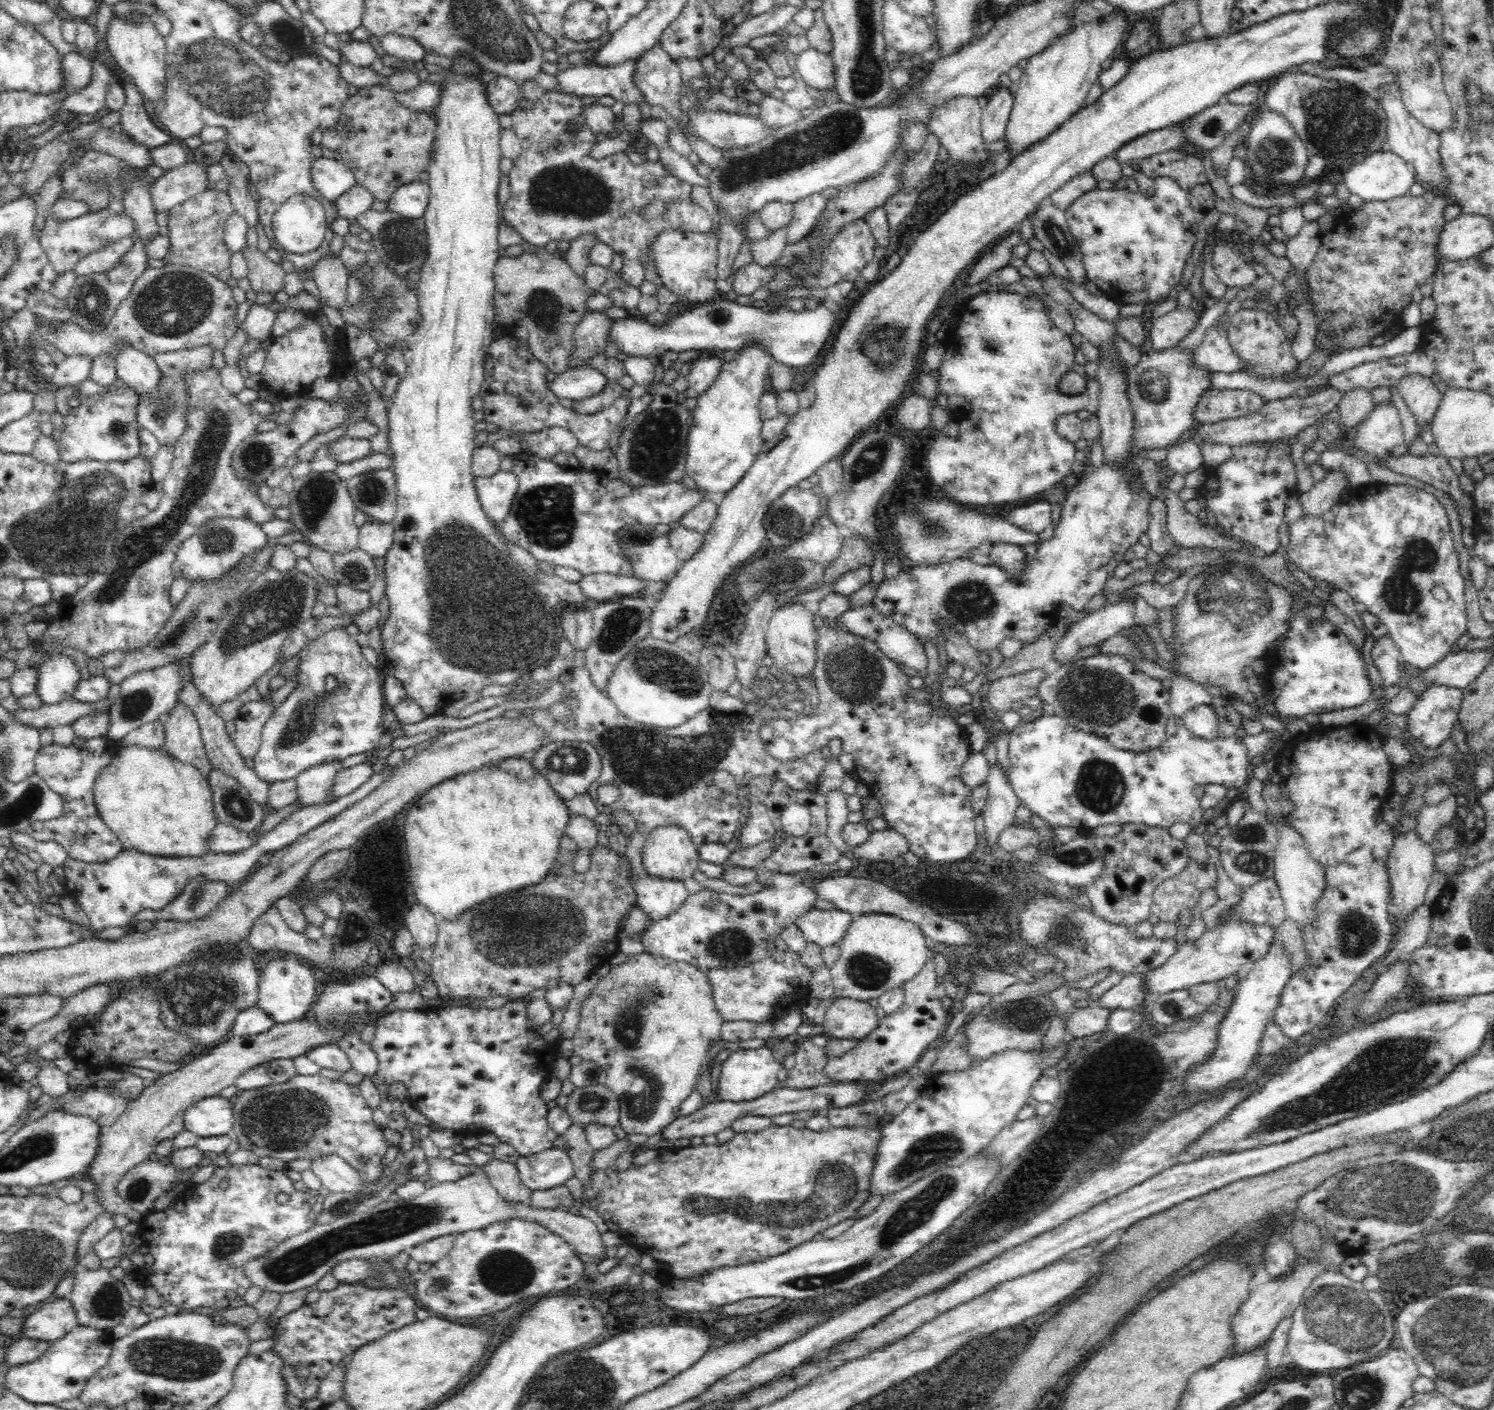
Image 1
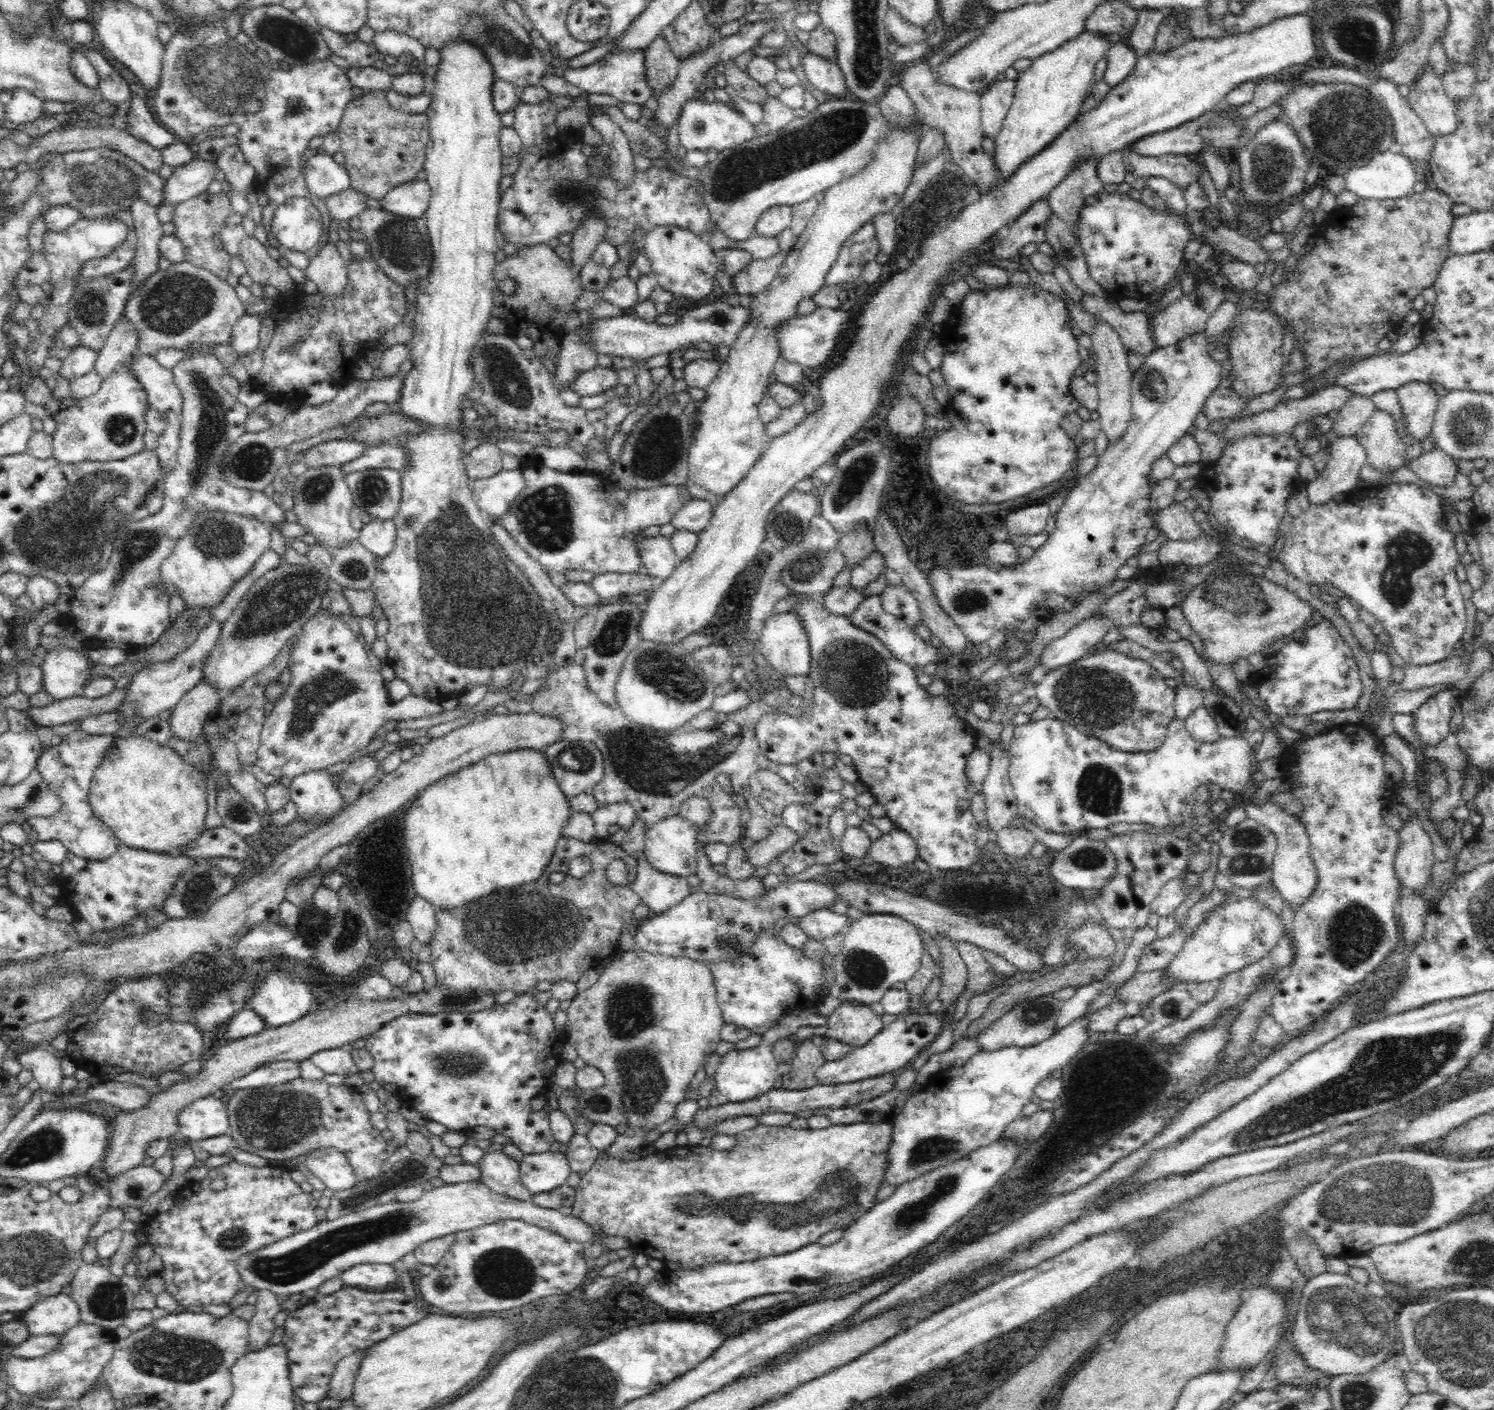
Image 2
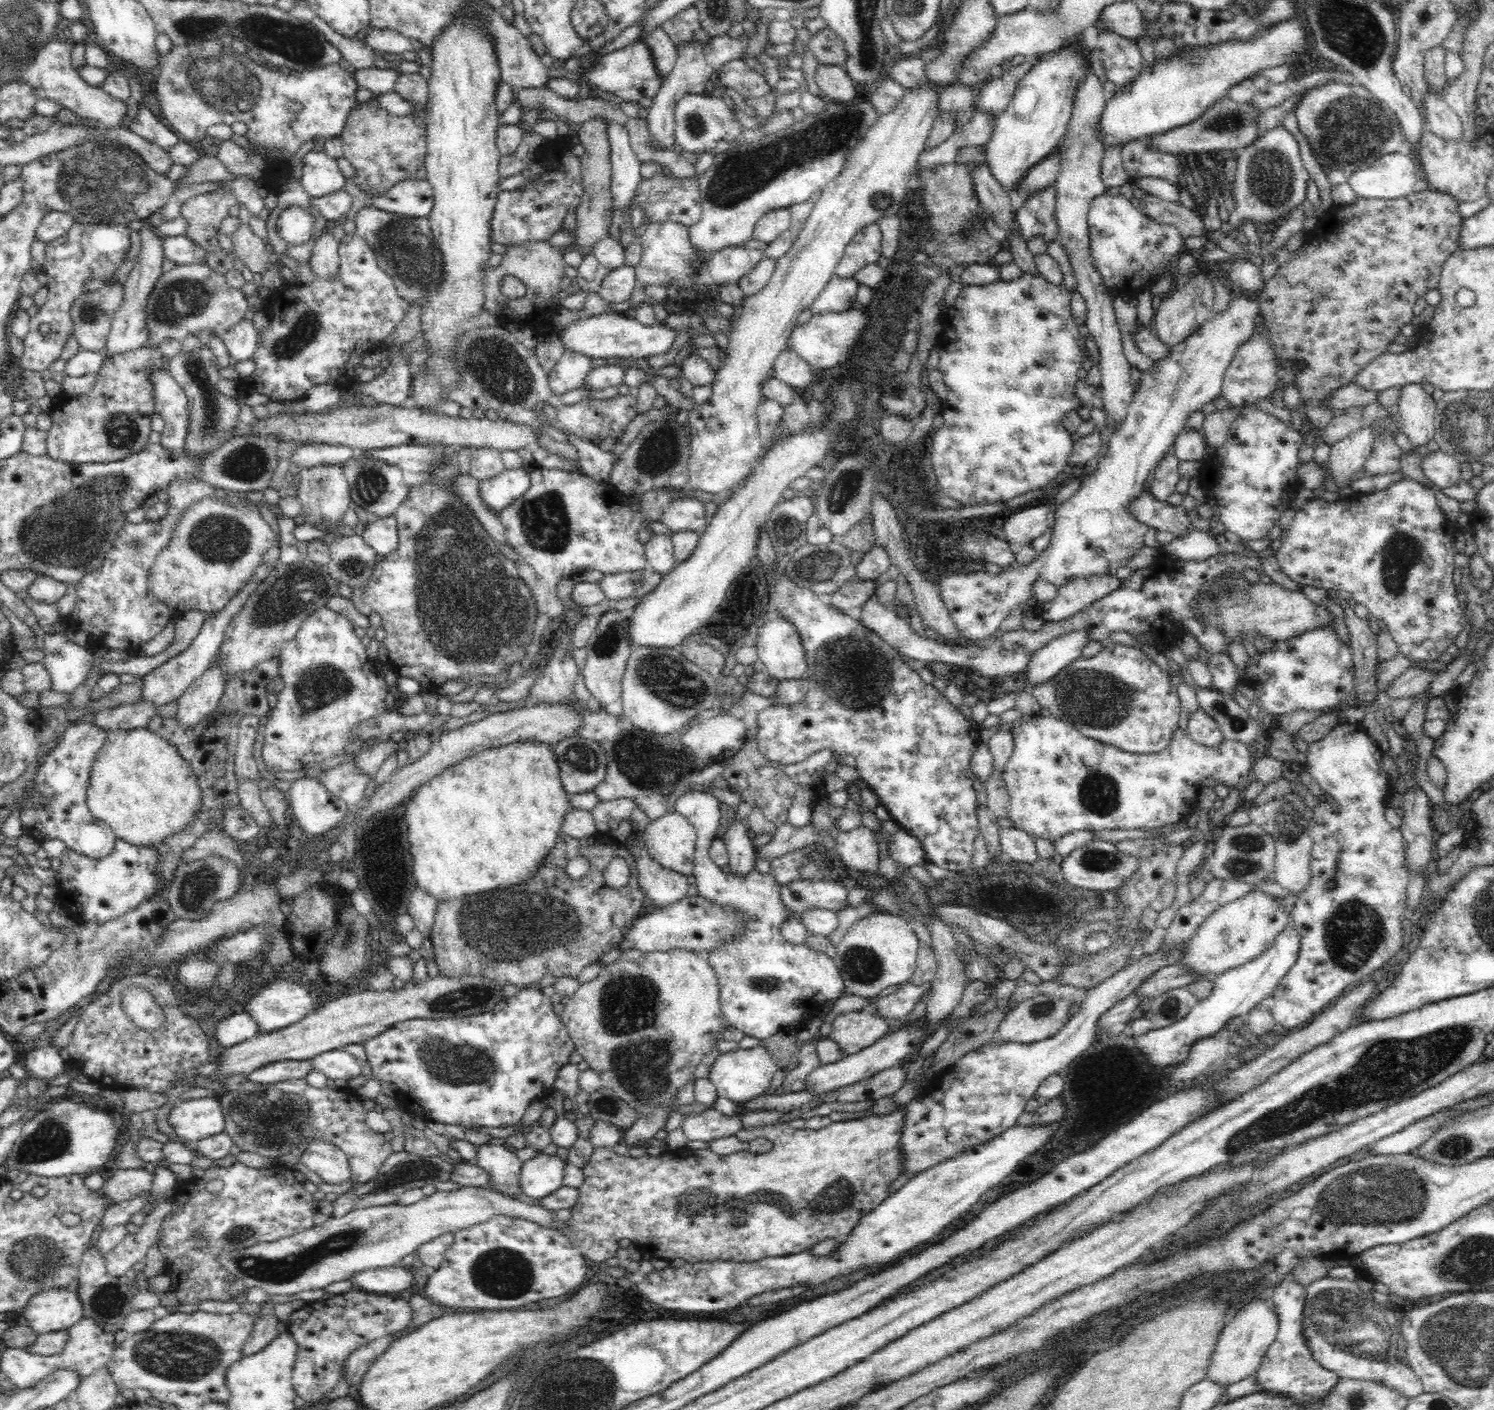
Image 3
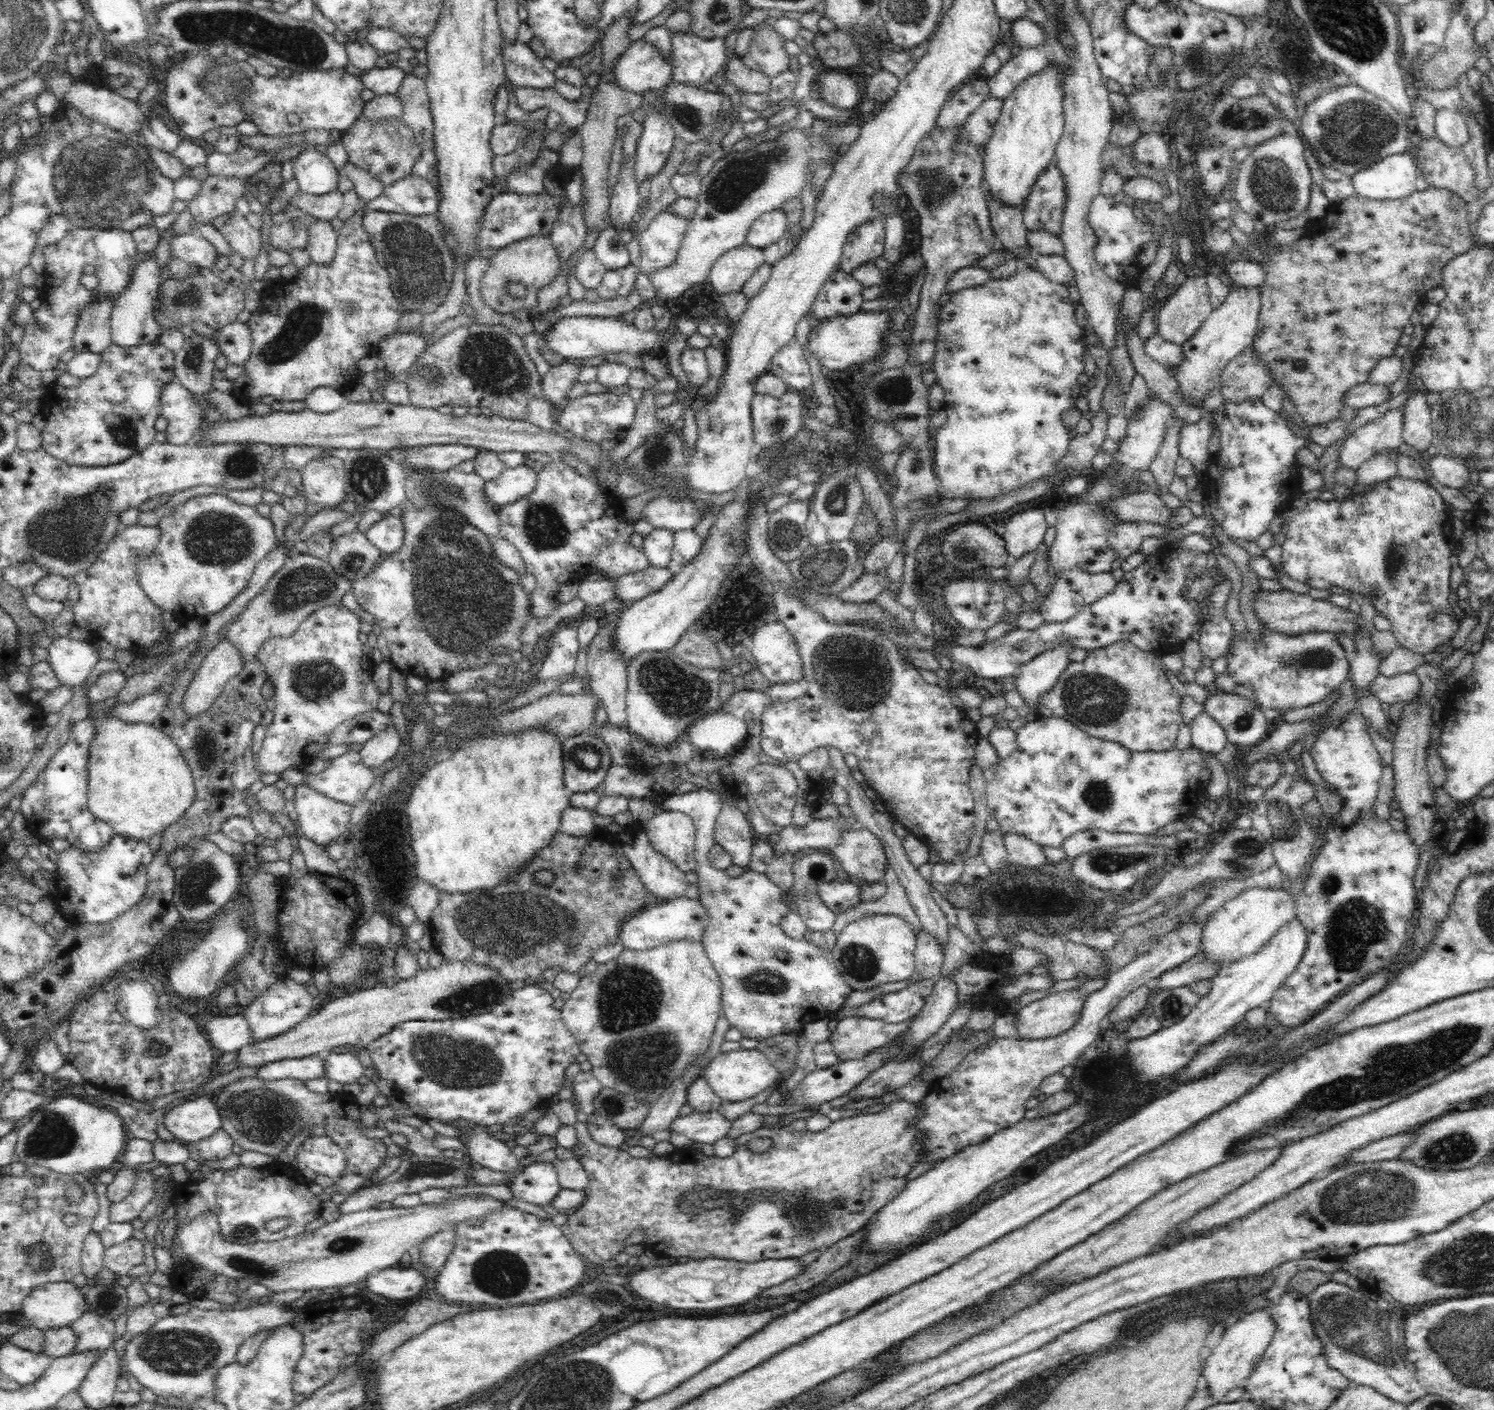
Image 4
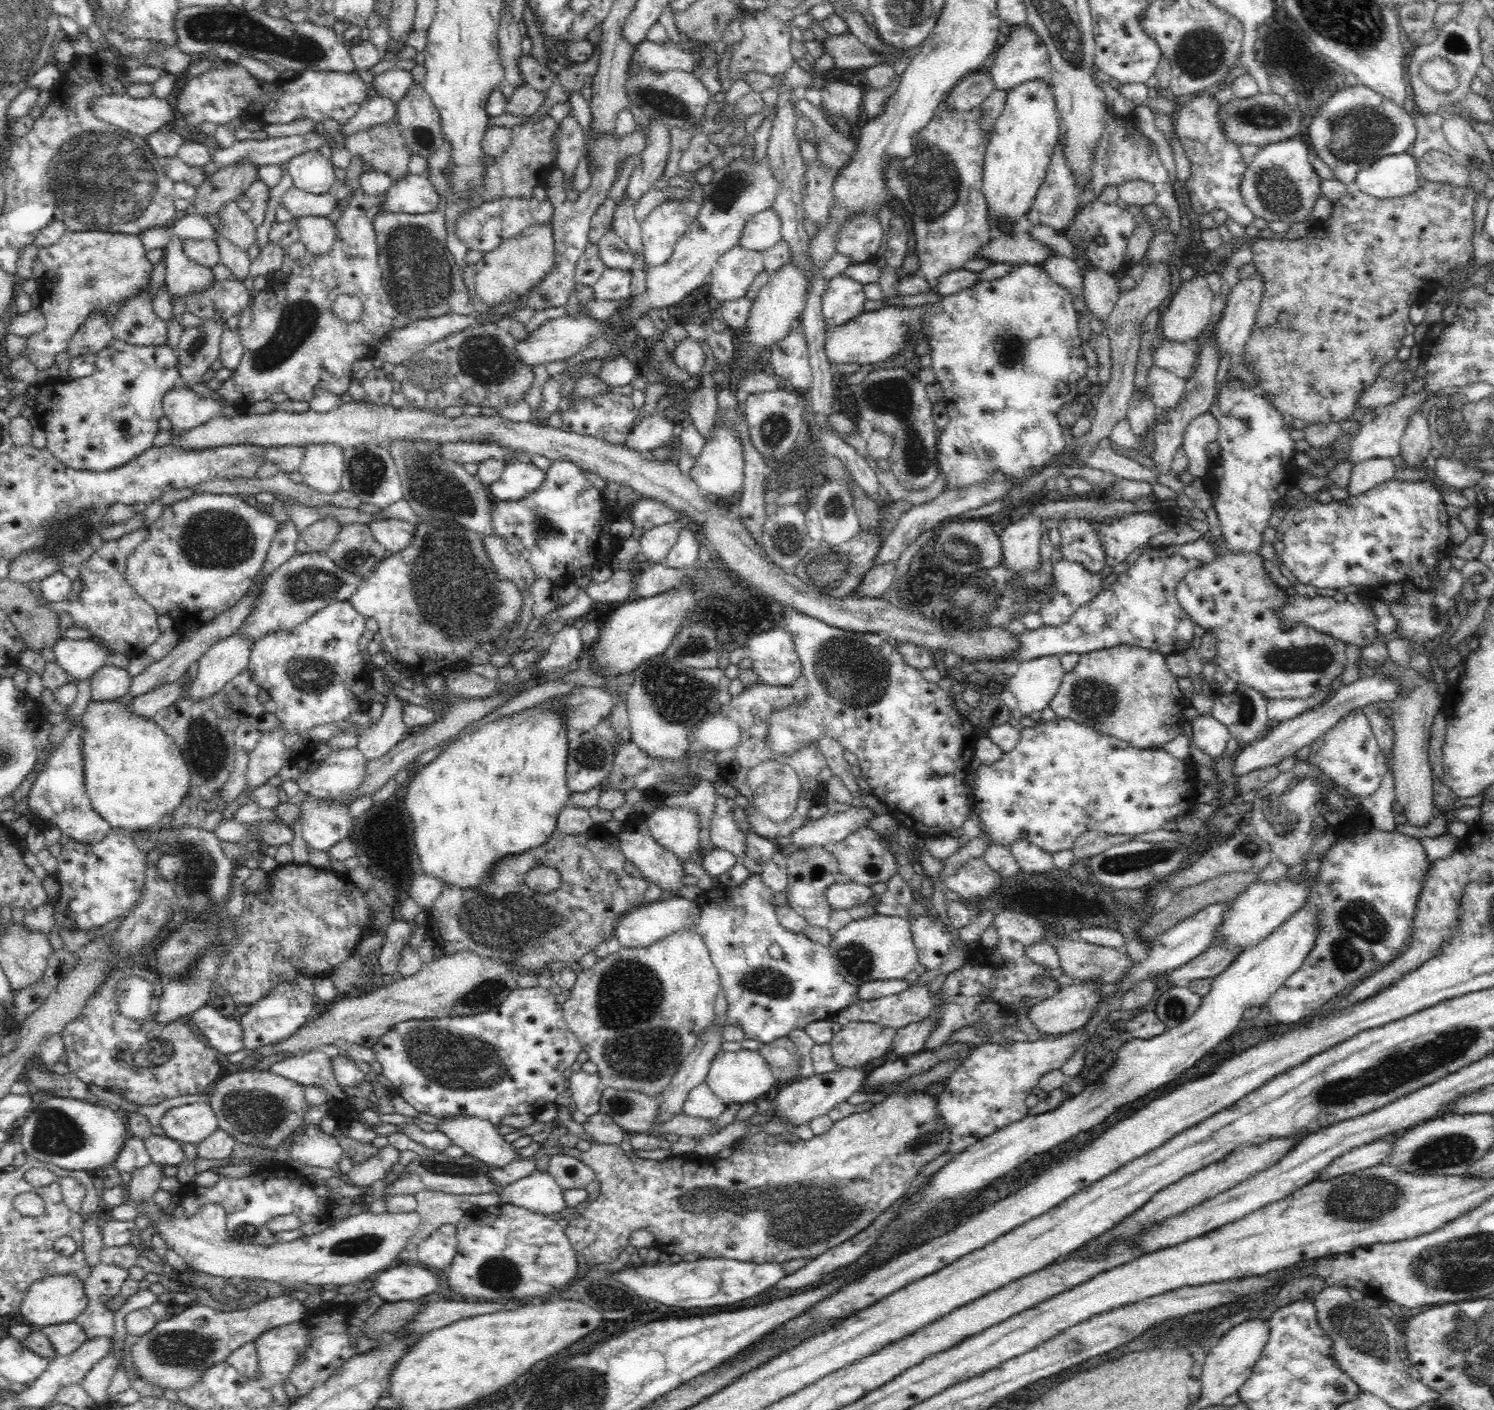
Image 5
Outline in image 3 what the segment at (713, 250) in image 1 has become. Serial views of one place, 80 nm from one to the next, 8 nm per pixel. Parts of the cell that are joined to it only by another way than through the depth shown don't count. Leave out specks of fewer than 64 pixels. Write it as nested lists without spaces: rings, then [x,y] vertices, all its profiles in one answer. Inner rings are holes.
[[[672,221],[650,223],[641,236],[641,261],[635,266],[636,276],[632,300],[626,304],[611,304],[612,313],[623,315],[647,302],[647,286],[663,286],[670,294],[678,291],[695,291],[703,284],[698,282],[700,271],[706,267],[708,260],[699,254],[690,240],[689,230],[682,224]]]

